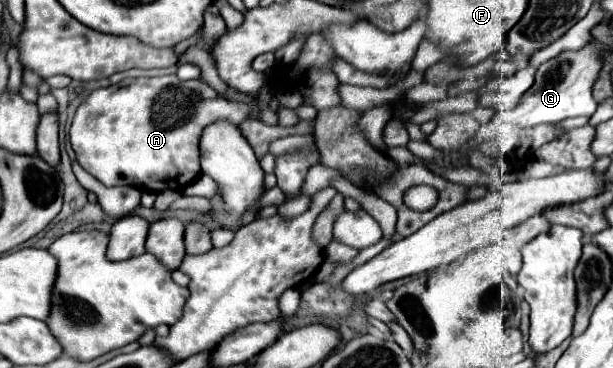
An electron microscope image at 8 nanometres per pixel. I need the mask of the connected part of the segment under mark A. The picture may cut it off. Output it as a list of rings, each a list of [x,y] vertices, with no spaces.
[[[177,75],[139,77],[93,91],[85,103],[79,105],[71,123],[69,139],[77,163],[107,187],[133,185],[155,193],[165,189],[181,191],[199,175],[199,139],[203,129],[217,121],[229,121],[237,125],[247,117],[249,109],[245,105],[219,99],[217,91],[203,79],[181,81]]]

